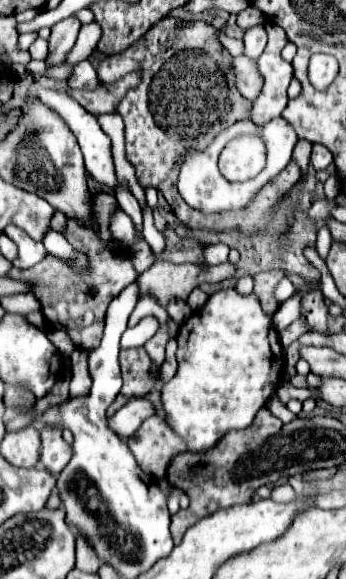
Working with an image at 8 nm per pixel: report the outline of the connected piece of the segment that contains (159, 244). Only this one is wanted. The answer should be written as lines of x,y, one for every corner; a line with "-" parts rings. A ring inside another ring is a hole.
155,226
143,228
143,236
145,236
145,240
149,242
149,246
153,248
153,252
157,252
157,254
163,252
163,236
155,230

